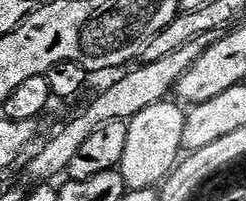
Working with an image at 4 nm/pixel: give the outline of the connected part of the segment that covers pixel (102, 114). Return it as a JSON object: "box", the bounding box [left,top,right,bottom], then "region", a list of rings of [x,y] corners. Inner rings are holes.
{"box":[24,30,223,183],"region":[[[222,30],[207,31],[207,35],[199,35],[195,39],[191,39],[191,43],[183,43],[183,47],[179,47],[179,51],[171,51],[171,55],[167,55],[163,59],[145,61],[133,67],[138,67],[138,69],[130,68],[128,71],[122,72],[119,83],[104,86],[100,90],[102,93],[78,117],[71,118],[33,158],[30,156],[24,162],[26,175],[31,180],[37,181],[33,183],[53,183],[60,173],[62,176],[68,170],[71,159],[75,159],[75,154],[83,148],[83,142],[98,127],[103,127],[103,123],[112,121],[127,123],[135,115],[139,115],[139,111],[144,111],[146,107],[155,107],[155,103],[166,100],[176,90],[179,79],[183,79],[183,75],[187,75],[187,71],[191,71],[195,59],[199,59],[199,55],[203,55],[203,51],[207,51],[207,47],[211,47],[221,36],[223,36]]]}

